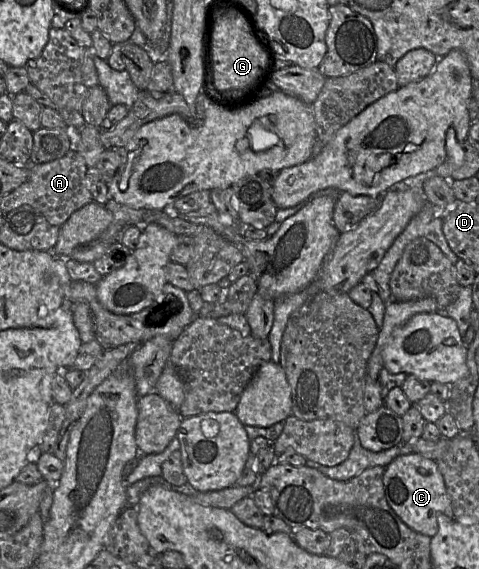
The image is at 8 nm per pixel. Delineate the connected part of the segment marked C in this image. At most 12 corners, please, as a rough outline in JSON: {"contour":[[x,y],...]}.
{"contour":[[401,454],[385,467],[390,507],[433,537],[454,518],[435,460]]}

